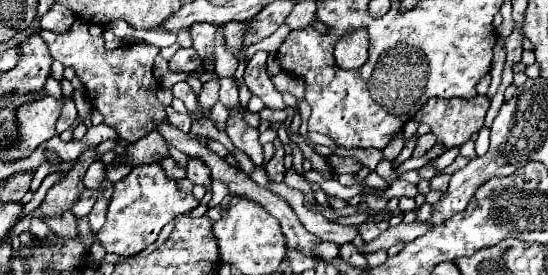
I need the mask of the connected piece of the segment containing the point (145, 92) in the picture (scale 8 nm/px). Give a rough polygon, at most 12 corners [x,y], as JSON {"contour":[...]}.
{"contour":[[76,20],[42,30],[128,144],[166,120],[156,46],[108,50]]}

